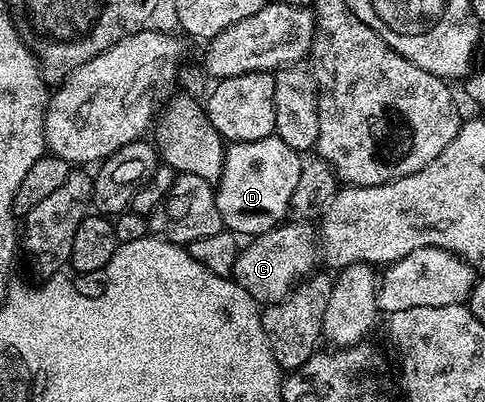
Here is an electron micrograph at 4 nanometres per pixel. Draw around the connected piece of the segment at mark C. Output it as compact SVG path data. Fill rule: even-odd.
M289 220L267 234L258 234L240 247L233 265L232 279L259 304L281 302L298 282L309 277L319 266L319 234L308 221Z

